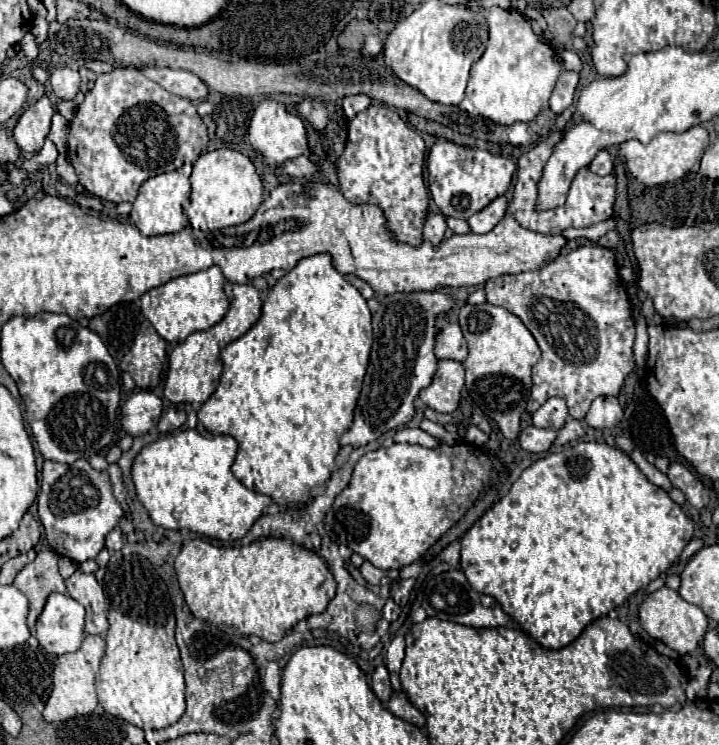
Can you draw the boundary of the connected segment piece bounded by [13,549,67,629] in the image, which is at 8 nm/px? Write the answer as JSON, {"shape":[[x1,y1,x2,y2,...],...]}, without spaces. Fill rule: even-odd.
{"shape":[[49,549,39,551,35,561,25,565,17,573,17,579,13,581,13,585,19,591,23,591,29,599,27,623,31,629,35,627,35,621,41,615,49,593,53,593,53,591,67,593,63,577,57,571,57,559,59,559,59,555,55,551,49,551]]}

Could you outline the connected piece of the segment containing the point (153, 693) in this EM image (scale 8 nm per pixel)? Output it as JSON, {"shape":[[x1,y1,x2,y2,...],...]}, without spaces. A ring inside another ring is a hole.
{"shape":[[125,555,121,561,113,559,107,565,103,587,111,599,107,613,109,631,107,631,107,649,101,659,101,671,97,675,97,695,99,703,109,715,121,717,127,723,139,729,163,729,179,721,185,713,185,681,179,649,175,643,175,615,173,603,169,599,163,579,157,575,153,565,141,555]]}

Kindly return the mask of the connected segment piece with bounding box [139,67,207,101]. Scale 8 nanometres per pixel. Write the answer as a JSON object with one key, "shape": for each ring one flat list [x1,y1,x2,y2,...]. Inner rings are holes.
{"shape":[[143,67,139,69,147,79,157,81,161,87,171,91,173,95,201,101,207,97,207,85,193,73,183,69,161,69,161,67]]}

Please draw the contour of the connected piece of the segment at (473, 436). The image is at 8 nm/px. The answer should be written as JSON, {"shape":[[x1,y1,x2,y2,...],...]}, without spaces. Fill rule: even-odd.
{"shape":[[470,425,468,427,466,433,466,441,471,443,471,445,475,445,476,447,482,447,489,439,489,436,483,433,474,425]]}

